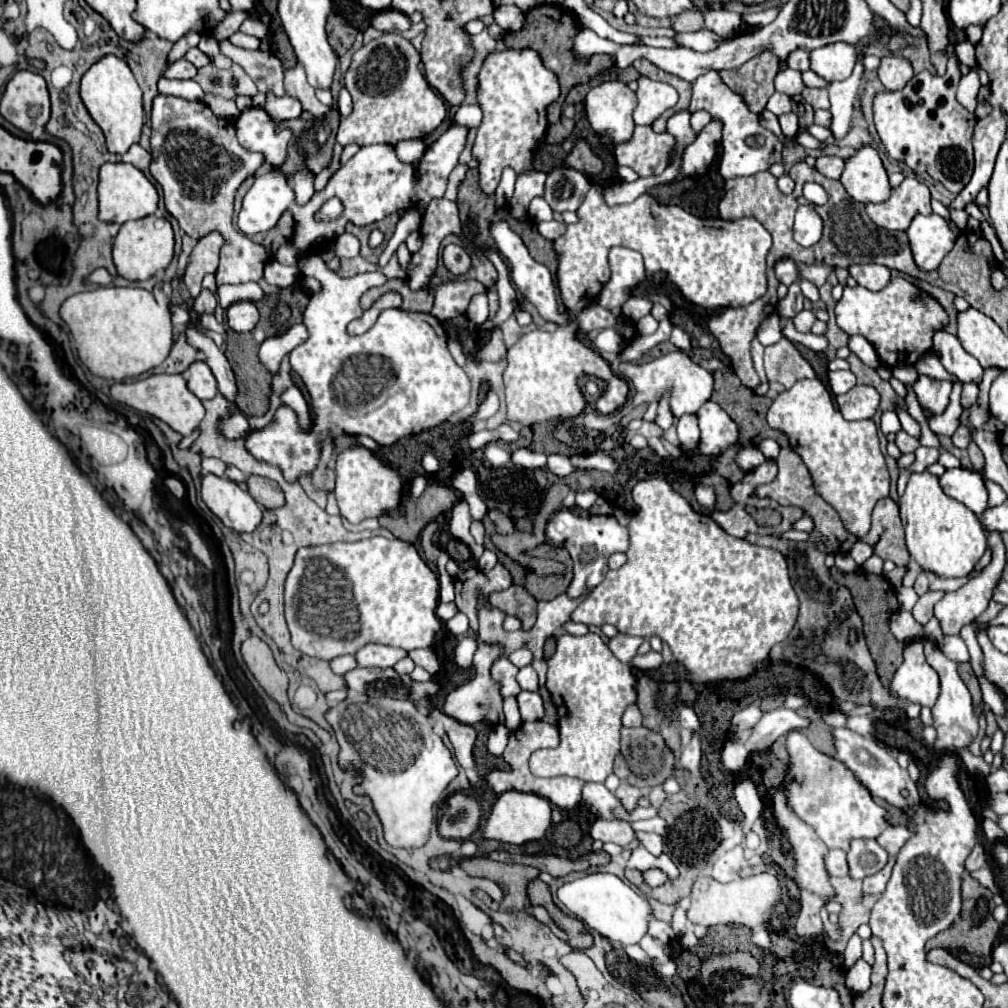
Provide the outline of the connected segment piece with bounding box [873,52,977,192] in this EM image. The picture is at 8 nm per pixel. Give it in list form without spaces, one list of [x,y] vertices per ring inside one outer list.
[[[951,52],[945,76],[923,70],[915,74],[903,90],[879,92],[873,102],[875,126],[887,154],[905,162],[915,174],[925,170],[951,192],[961,192],[973,174],[971,136],[977,124],[977,116],[969,114],[955,100],[959,80],[961,72],[957,68],[957,56]]]

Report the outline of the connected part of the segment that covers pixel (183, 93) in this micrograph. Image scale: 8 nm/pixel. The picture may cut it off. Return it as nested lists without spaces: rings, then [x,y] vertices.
[[[159,78],[157,88],[161,94],[171,94],[171,96],[181,96],[185,100],[193,100],[199,102],[203,100],[203,90],[197,82],[193,80],[167,80],[167,78]]]

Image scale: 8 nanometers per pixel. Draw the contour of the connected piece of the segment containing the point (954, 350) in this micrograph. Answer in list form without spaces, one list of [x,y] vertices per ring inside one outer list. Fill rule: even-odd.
[[[935,330],[933,332],[933,354],[941,360],[945,370],[953,376],[957,376],[961,382],[981,382],[983,368],[977,362],[973,354],[969,354],[955,334],[949,334],[947,330]]]

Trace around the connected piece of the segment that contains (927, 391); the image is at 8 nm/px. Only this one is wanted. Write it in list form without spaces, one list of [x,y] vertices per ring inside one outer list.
[[[921,374],[917,378],[917,382],[913,384],[913,390],[915,390],[921,406],[929,408],[933,414],[939,414],[949,404],[951,382],[949,380],[933,380],[933,378]]]

